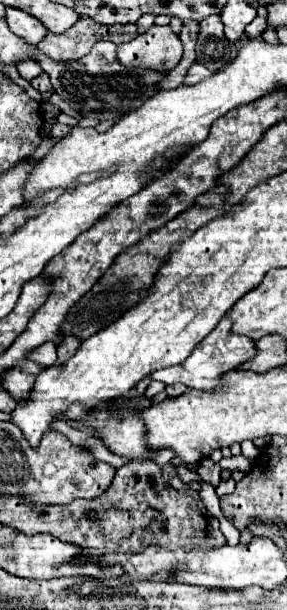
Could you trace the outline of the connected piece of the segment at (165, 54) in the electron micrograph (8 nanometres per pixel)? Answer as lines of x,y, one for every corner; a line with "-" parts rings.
152,26
134,40
118,46
118,60
124,66
172,70
182,58
182,40
170,26

